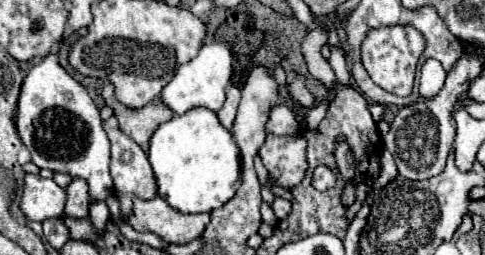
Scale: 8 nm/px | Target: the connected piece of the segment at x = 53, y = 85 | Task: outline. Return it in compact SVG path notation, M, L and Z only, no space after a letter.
M58 51L50 53L26 73L18 99L16 129L32 153L32 163L40 169L84 177L90 185L90 197L96 201L104 201L112 193L112 177L108 171L110 141L102 127L98 107L88 91L60 65Z

